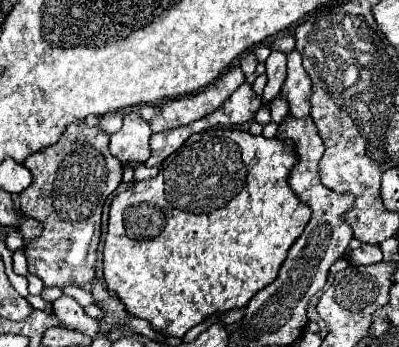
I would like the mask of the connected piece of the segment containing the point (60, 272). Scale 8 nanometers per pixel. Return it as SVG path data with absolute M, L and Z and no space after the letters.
M85 120L73 122L65 128L63 136L57 144L47 146L29 158L23 160L23 166L33 174L33 182L19 194L21 200L21 214L25 218L33 218L43 226L39 238L31 240L25 246L27 270L43 280L45 286L67 286L67 284L89 284L95 278L95 264L97 264L97 246L101 236L101 210L107 196L121 184L123 180L123 166L121 162L109 152L109 134L101 130L101 126L87 126Z

